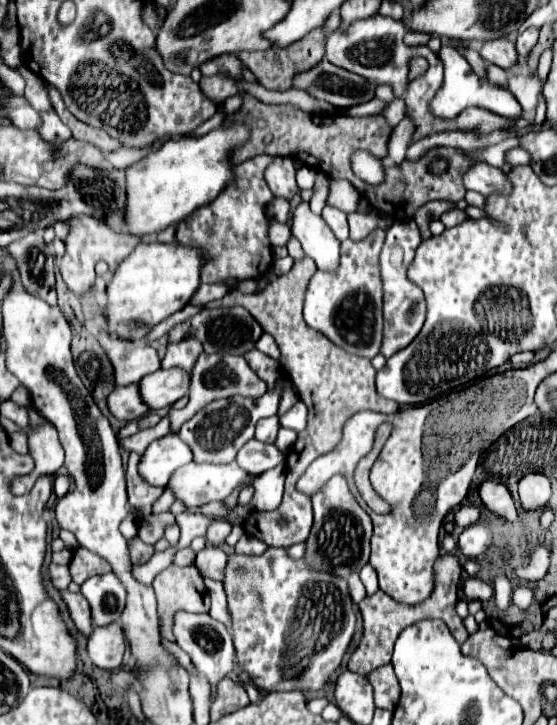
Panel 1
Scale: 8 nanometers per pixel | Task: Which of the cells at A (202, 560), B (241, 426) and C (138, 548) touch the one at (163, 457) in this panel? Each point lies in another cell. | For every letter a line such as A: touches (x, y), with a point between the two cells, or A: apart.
A: apart
B: touches (186, 444)
C: apart

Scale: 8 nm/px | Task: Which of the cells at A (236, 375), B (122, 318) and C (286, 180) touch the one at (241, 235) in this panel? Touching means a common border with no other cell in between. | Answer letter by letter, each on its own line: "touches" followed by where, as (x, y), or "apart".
A: apart
B: touches (200, 252)
C: touches (265, 178)

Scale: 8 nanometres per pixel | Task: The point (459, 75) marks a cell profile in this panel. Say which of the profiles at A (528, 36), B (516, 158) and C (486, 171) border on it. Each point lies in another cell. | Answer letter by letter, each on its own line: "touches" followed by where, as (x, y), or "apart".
A: apart
B: apart
C: apart

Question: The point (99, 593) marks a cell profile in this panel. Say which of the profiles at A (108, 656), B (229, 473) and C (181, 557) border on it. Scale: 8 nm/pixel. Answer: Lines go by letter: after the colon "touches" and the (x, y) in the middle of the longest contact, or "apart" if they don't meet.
A: touches (106, 625)
B: apart
C: apart

